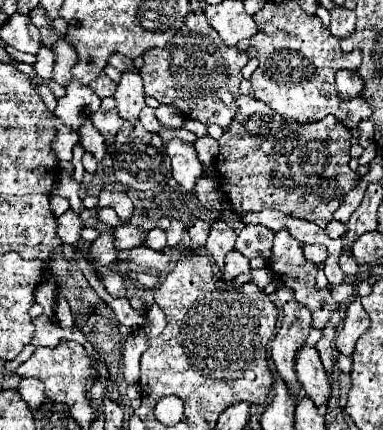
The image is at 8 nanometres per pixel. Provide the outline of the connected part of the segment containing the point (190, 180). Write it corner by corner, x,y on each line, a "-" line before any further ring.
172,139
164,145
164,149
172,159
172,177
178,181
180,191
184,195
194,195
196,181
204,173
204,165
200,163
194,145
182,143
180,139

